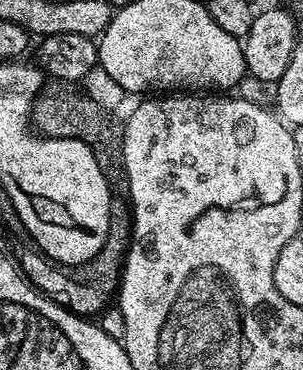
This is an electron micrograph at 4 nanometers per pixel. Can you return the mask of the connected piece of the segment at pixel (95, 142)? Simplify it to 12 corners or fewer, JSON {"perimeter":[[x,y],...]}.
{"perimeter":[[49,81],[32,118],[78,139],[110,181],[123,175],[120,122],[80,86]]}

